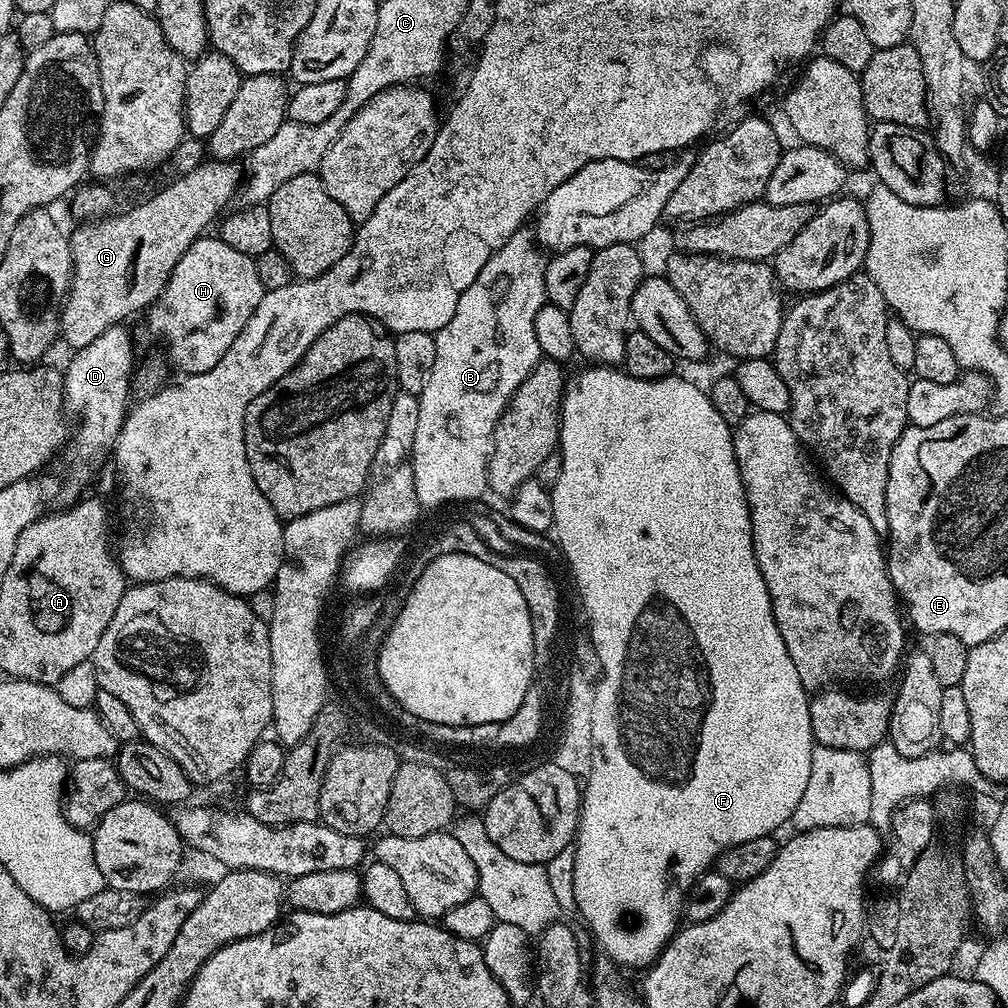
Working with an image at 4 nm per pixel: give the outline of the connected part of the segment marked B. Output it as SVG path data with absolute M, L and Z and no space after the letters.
M521 230L503 244L482 266L478 278L458 298L458 310L454 318L446 322L434 334L436 357L434 370L426 381L426 390L420 392L418 427L414 433L414 446L410 467L414 474L414 486L425 509L439 504L452 504L455 500L476 500L489 491L488 460L492 452L495 427L508 408L512 395L525 382L542 359L538 338L534 334L534 322L538 310L546 303L544 294L545 253L531 231Z

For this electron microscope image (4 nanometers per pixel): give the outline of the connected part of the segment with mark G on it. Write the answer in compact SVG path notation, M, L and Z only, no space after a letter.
M205 159L196 169L177 175L173 184L154 193L145 204L103 219L89 219L79 225L81 228L70 232L68 245L72 251L72 287L60 310L60 336L69 344L69 349L90 346L90 342L94 342L98 334L106 334L106 330L123 325L127 316L132 316L143 308L144 311L151 309L156 299L163 294L174 266L178 266L178 258L182 258L182 254L190 250L193 242L211 229L208 227L211 226L212 219L214 224L235 196L237 199L242 188L242 168L238 165L240 164L236 160Z

